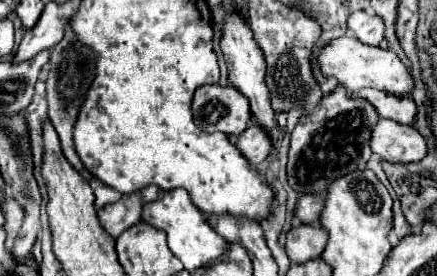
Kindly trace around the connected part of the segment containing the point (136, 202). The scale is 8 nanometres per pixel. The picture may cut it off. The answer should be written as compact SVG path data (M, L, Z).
M149 185L141 191L123 195L117 203L105 205L103 209L97 211L103 229L111 237L119 237L125 229L129 229L131 225L141 221L141 207L145 207L145 203L153 203L153 199L157 199L157 195L159 195L159 187Z

